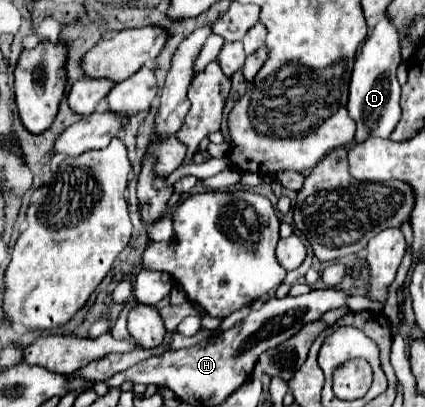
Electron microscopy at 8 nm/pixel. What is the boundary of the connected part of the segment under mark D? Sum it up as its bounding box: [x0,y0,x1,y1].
[349,17,401,143]

